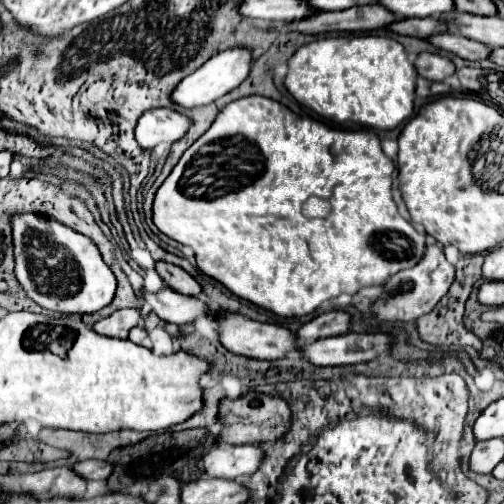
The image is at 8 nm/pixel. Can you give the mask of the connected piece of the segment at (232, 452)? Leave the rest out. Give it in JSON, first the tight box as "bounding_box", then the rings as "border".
{"bounding_box":[202,444,262,480],"border":[[[218,444],[214,450],[204,454],[202,470],[210,478],[236,480],[240,476],[254,474],[260,462],[262,462],[262,450],[258,446]]]}

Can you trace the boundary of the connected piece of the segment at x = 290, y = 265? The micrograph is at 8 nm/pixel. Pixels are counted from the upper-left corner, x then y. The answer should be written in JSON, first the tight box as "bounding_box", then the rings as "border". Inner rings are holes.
{"bounding_box":[154,96,426,318],"border":[[[246,96],[240,100],[230,102],[214,120],[214,124],[206,130],[206,134],[202,134],[180,158],[180,162],[176,164],[176,168],[172,170],[172,174],[164,180],[164,184],[158,188],[156,198],[154,198],[154,224],[168,234],[170,238],[174,238],[180,244],[192,246],[196,252],[196,262],[198,268],[212,276],[214,280],[222,282],[228,290],[232,290],[236,296],[250,300],[282,318],[298,318],[298,316],[306,316],[310,312],[314,312],[324,300],[332,300],[340,294],[356,294],[360,288],[364,286],[374,286],[374,284],[384,284],[390,276],[394,276],[400,270],[412,268],[416,266],[426,250],[426,240],[424,234],[416,232],[414,226],[404,220],[398,214],[398,206],[392,198],[392,172],[394,172],[394,162],[382,152],[380,140],[374,132],[368,130],[358,130],[358,132],[350,132],[350,130],[336,130],[330,128],[318,120],[312,120],[309,117],[303,117],[302,120],[294,118],[294,114],[290,110],[286,110],[284,106],[280,106],[278,102],[264,98],[264,96]],[[218,156],[230,156],[232,160],[228,162],[220,162],[222,158]],[[310,196],[318,196],[322,200],[328,200],[332,206],[332,214],[328,214],[326,218],[306,218],[302,214],[302,206]]]}

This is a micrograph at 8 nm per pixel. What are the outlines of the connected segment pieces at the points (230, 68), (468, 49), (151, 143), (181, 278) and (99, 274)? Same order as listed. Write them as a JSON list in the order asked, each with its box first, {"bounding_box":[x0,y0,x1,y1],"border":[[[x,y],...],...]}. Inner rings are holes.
[{"bounding_box":[174,48,254,108],"border":[[[228,48],[228,50],[214,54],[214,58],[208,58],[194,74],[186,76],[176,86],[174,102],[180,106],[186,106],[186,108],[192,108],[192,106],[202,106],[202,104],[210,104],[210,102],[218,100],[220,96],[238,88],[248,78],[252,62],[254,62],[254,58],[248,48]]]},{"bounding_box":[428,34,490,60],"border":[[[438,34],[438,38],[428,38],[436,48],[452,52],[464,60],[486,60],[490,56],[490,48],[474,42],[470,38],[464,38],[460,34]]]},{"bounding_box":[136,108,192,150],"border":[[[152,108],[142,114],[136,126],[138,144],[146,150],[166,142],[172,144],[180,140],[192,126],[192,120],[172,108]]]},{"bounding_box":[156,262,204,298],"border":[[[156,262],[156,270],[172,290],[178,290],[180,294],[196,296],[196,298],[204,296],[202,286],[186,270],[182,270],[182,268],[174,266],[174,264],[168,264],[168,262]]]},{"bounding_box":[10,212,116,314],"border":[[[32,212],[14,214],[10,218],[10,228],[12,228],[12,240],[14,240],[16,280],[36,304],[64,314],[90,314],[112,302],[116,292],[116,278],[112,270],[106,266],[106,262],[102,260],[98,246],[88,236],[76,232],[70,226],[64,226],[56,218],[50,218],[44,214],[32,214]]]}]

